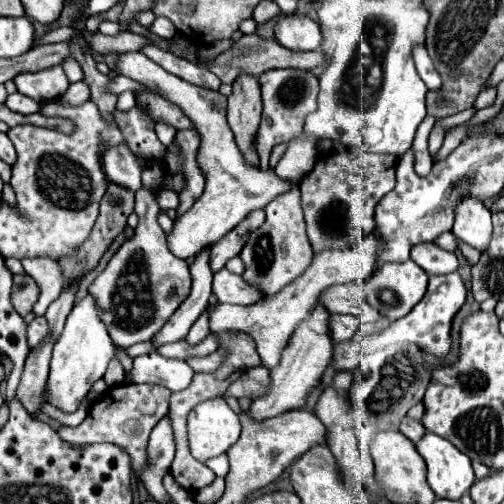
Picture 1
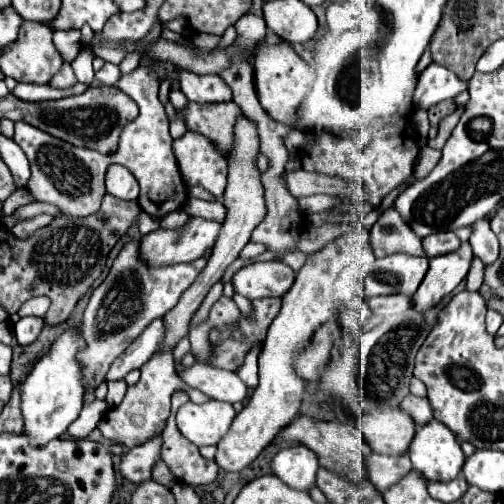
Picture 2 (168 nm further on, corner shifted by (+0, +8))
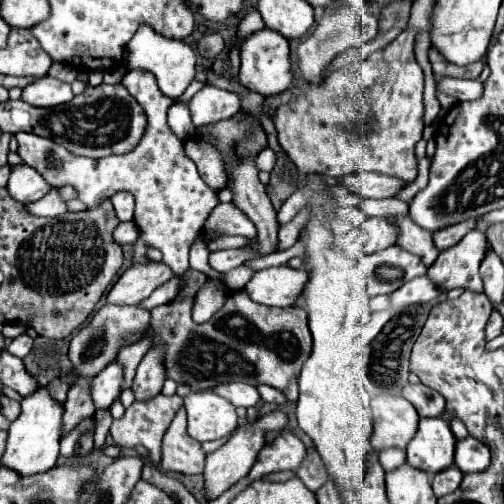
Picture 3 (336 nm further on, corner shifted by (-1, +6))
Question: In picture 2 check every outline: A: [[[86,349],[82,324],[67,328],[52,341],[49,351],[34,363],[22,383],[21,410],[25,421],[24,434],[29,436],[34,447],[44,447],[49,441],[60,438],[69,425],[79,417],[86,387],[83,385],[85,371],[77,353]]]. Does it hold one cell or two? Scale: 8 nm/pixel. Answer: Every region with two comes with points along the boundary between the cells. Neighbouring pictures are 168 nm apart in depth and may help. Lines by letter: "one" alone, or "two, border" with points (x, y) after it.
A: one

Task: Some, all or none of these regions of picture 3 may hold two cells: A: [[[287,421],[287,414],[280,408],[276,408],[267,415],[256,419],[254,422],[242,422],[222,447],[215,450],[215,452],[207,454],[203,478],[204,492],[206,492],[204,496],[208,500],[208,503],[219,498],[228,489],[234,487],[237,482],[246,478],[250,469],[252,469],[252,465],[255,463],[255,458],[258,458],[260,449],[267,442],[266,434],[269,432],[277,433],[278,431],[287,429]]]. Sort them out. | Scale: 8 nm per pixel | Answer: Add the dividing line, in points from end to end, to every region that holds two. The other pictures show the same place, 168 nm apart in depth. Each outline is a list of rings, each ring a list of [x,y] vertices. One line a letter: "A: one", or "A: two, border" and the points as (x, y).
A: one

